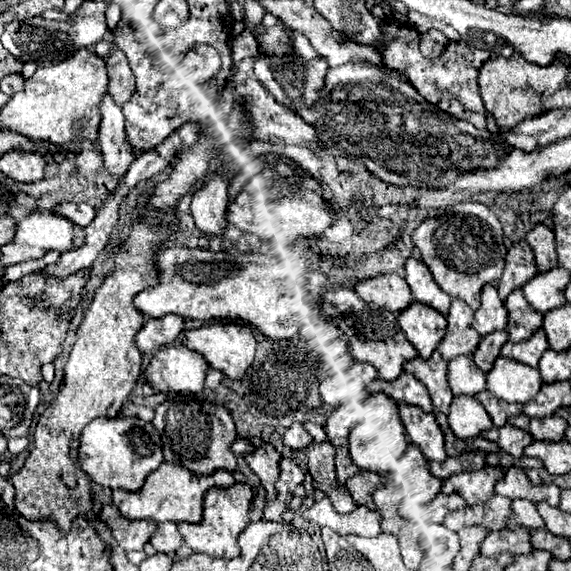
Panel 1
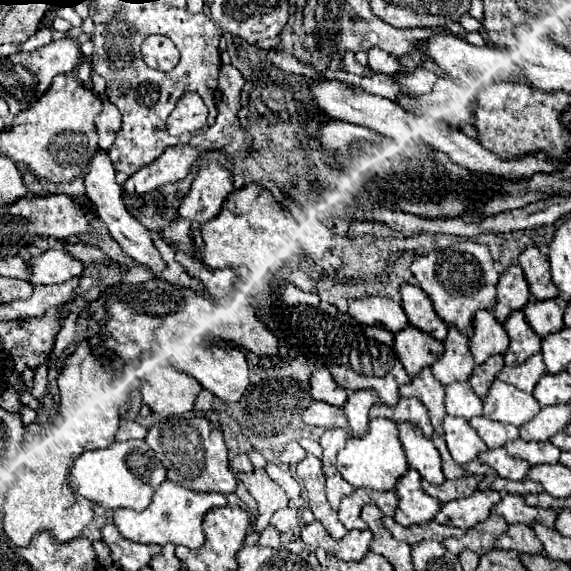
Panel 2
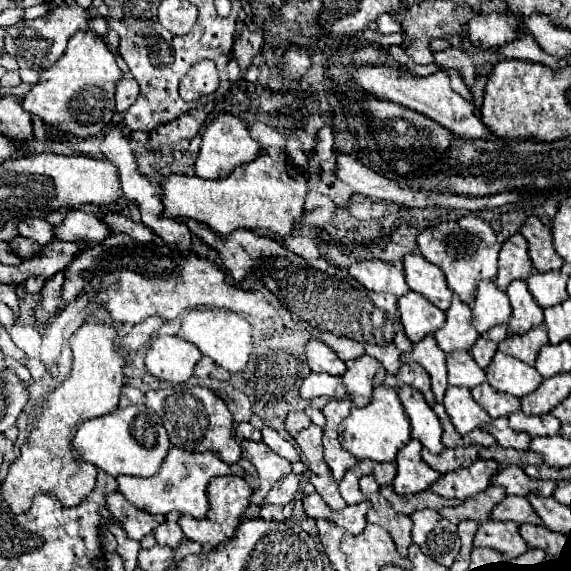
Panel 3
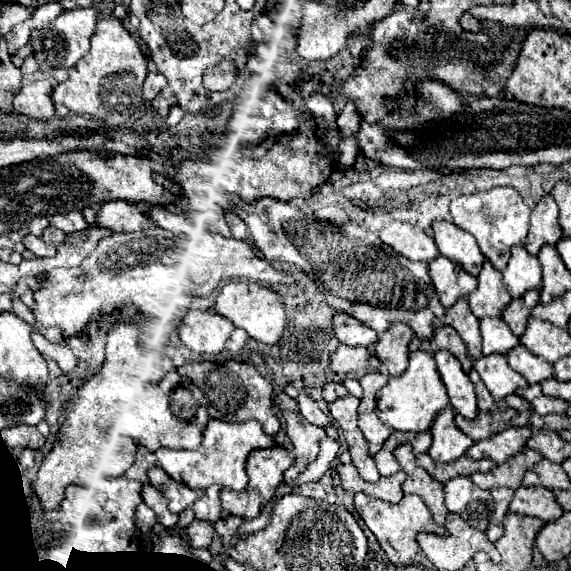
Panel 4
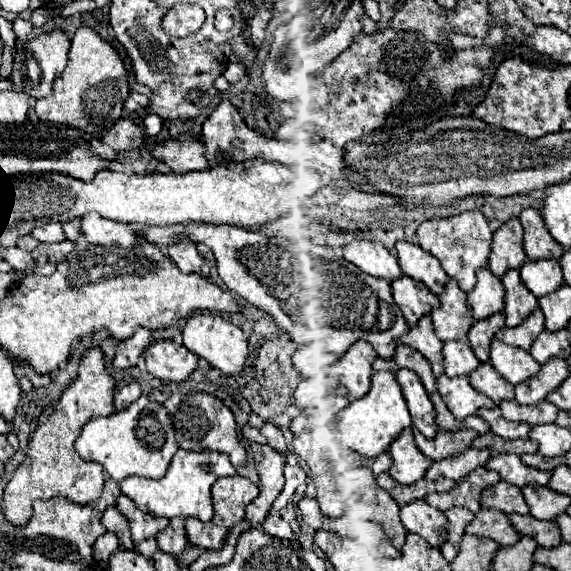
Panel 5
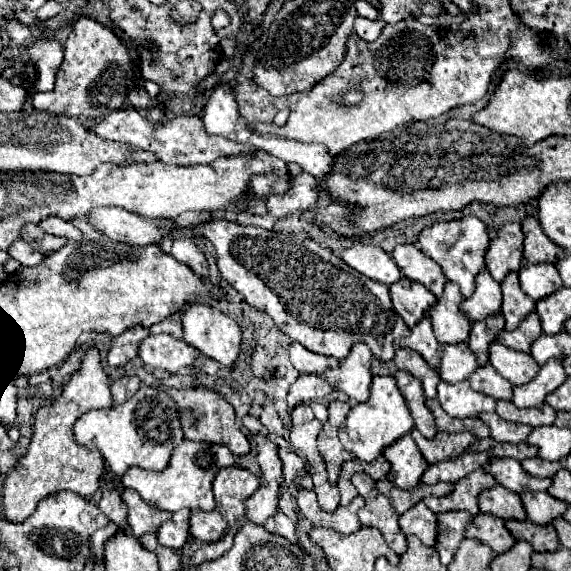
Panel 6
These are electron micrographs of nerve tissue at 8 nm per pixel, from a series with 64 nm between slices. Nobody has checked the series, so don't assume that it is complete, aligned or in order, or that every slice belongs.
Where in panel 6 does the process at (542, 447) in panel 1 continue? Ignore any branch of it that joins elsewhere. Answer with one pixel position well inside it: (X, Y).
(554, 444)

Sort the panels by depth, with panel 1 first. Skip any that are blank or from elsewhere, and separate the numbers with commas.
1, 2, 3, 4, 5, 6

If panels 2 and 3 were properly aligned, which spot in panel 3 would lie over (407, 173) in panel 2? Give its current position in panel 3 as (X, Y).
(414, 146)

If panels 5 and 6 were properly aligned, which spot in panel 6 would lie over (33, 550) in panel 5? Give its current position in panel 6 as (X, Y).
(32, 543)

